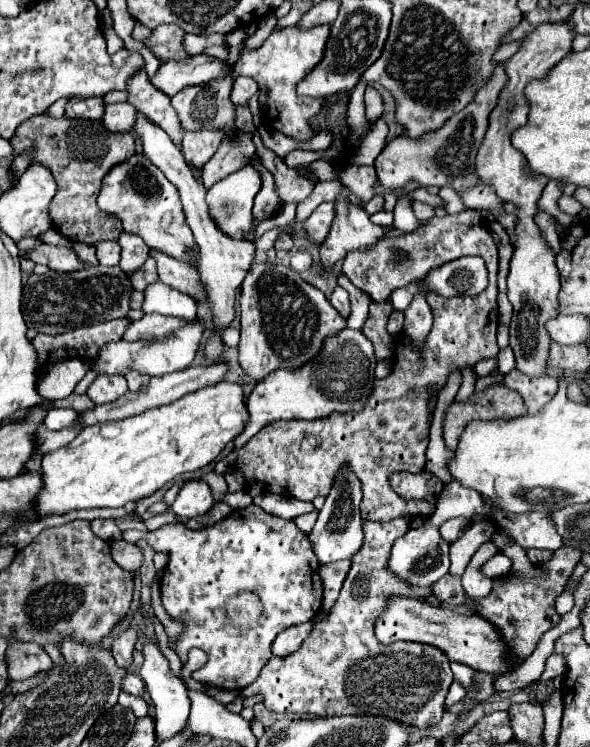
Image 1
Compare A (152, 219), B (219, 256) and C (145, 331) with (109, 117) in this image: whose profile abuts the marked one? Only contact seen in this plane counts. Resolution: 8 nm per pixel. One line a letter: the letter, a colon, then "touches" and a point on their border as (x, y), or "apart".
A: apart
B: touches (133, 121)
C: apart

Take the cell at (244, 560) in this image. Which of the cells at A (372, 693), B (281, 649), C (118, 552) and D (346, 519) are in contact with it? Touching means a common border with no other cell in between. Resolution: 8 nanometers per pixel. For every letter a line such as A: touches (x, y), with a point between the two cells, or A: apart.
A: touches (258, 673)
B: touches (285, 629)
C: touches (128, 542)
D: touches (312, 550)

